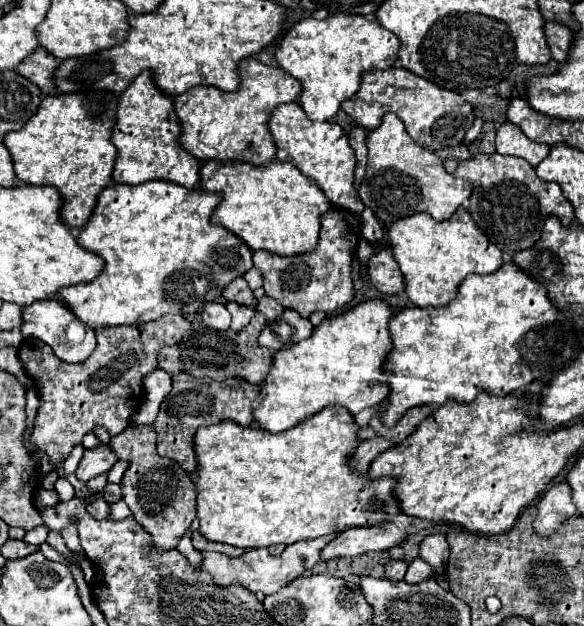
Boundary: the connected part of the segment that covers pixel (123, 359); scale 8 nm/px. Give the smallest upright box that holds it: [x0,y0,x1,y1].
[19,314,193,468]

